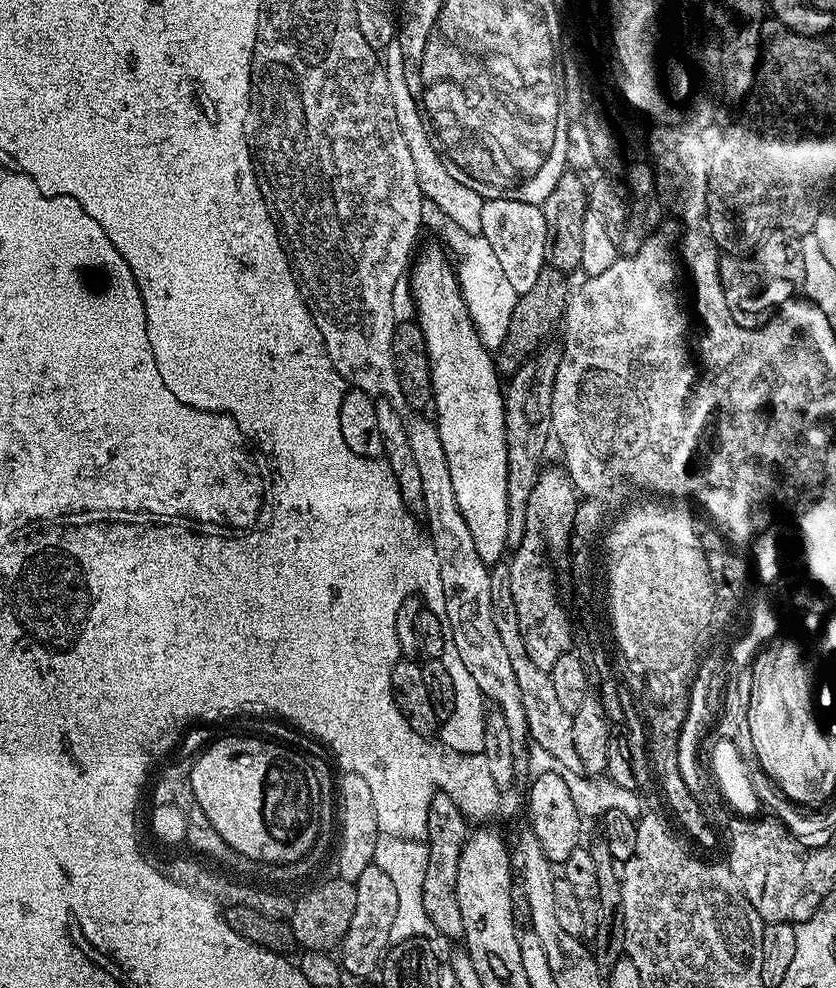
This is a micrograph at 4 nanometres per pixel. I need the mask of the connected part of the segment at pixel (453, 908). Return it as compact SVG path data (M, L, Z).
M436 792L430 802L428 815L429 865L426 871L426 880L422 887L422 903L426 914L436 927L441 937L449 936L450 939L459 941L464 934L462 926L462 910L458 910L456 897L456 883L458 882L458 862L464 849L464 844L470 835L470 821L454 806L454 798L445 792Z

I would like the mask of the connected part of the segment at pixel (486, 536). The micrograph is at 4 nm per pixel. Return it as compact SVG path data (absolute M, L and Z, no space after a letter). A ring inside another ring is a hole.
M440 248L426 249L411 265L412 300L417 312L414 319L426 342L432 375L432 404L437 416L434 423L442 438L442 450L446 450L446 462L450 462L454 498L458 498L458 510L462 510L462 518L466 518L466 526L474 537L478 558L486 565L495 566L505 559L510 548L506 538L505 389L502 380L500 384L502 376L493 353L474 330L453 265L445 249Z

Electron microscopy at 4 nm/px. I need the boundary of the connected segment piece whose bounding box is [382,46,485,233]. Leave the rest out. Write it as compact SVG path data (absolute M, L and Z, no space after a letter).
M389 47L383 53L382 63L386 78L390 82L390 94L394 98L396 121L402 132L402 138L406 140L406 147L410 150L410 158L414 160L414 170L418 174L420 190L424 194L425 201L431 207L433 204L448 219L449 225L467 232L479 233L485 199L467 186L462 186L462 182L456 181L450 174L446 174L446 170L442 166L442 158L438 158L438 154L434 154L434 146L428 137L428 128L424 124L424 119L420 117L420 111L414 102L414 94L410 94L410 86L406 86L404 63L400 57L399 47Z

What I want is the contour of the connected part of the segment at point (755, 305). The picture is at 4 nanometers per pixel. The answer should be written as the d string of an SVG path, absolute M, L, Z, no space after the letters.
M775 231L767 233L755 252L746 256L720 257L720 281L726 294L726 304L734 322L747 328L756 328L769 319L787 300L793 299L803 289L805 262L802 257L800 237Z

